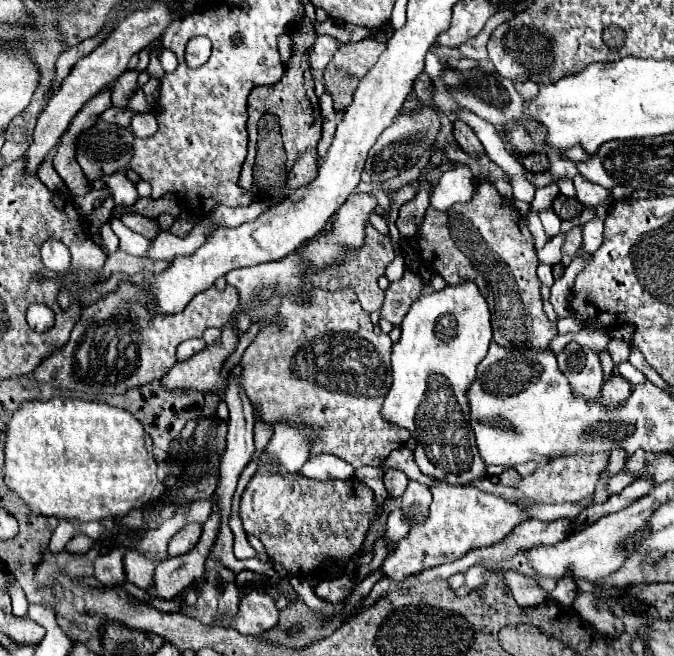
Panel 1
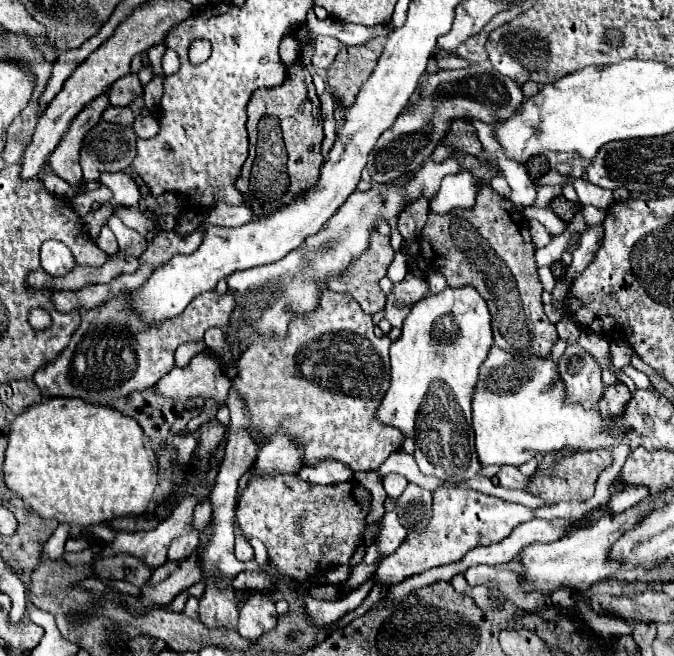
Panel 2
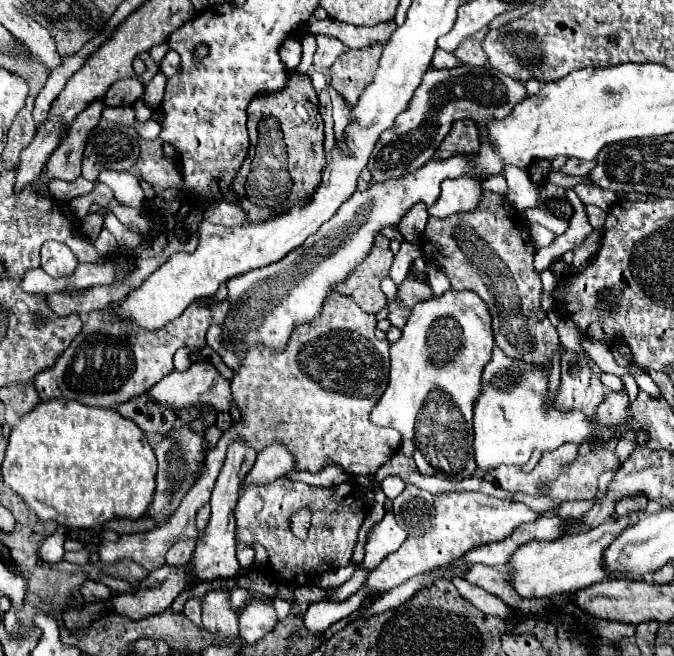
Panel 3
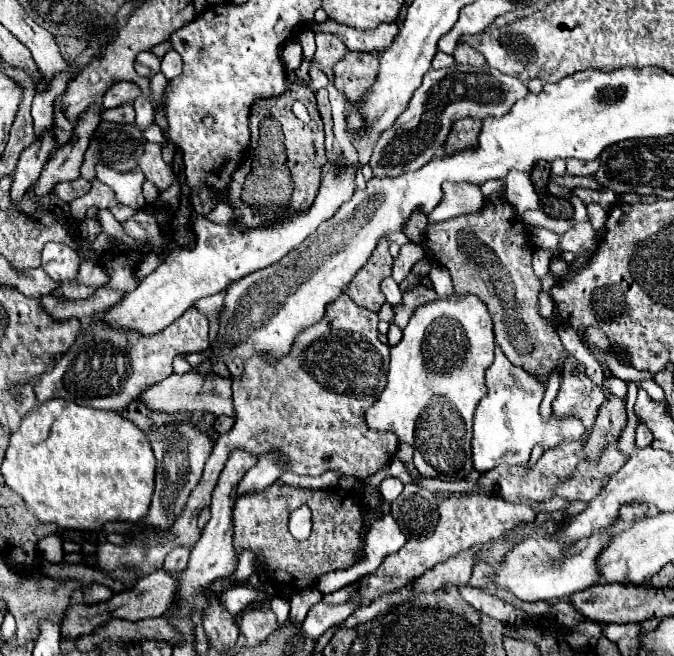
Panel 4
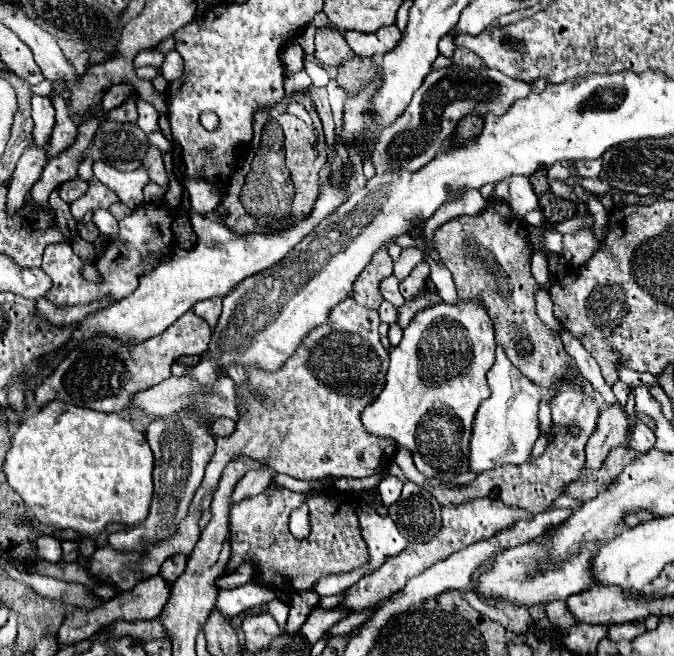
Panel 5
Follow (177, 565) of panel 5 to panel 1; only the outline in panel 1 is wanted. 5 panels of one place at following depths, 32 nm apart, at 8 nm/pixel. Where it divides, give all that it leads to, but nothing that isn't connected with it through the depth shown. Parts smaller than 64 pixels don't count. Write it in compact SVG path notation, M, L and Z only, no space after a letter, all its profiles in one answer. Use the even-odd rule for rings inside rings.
M186 524L184 530L172 536L172 540L168 542L168 556L180 556L184 552L190 552L196 546L200 534L202 534L200 524Z

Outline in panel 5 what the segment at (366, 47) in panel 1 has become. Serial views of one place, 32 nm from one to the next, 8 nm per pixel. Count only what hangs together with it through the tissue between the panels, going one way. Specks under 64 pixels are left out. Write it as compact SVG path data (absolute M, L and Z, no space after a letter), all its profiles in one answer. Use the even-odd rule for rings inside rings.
M352 56L338 66L336 82L348 96L356 96L364 84L368 84L378 72L378 64L368 56Z

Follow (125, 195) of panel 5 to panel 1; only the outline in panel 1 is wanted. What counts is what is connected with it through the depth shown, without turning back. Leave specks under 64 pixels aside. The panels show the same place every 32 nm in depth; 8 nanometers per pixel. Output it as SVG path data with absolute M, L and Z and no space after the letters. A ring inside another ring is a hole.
M118 172L118 174L106 176L104 180L106 180L110 192L114 194L114 202L116 202L116 204L120 204L120 206L132 206L132 204L136 204L138 192L136 192L134 182L130 182L130 180L126 178L126 174Z

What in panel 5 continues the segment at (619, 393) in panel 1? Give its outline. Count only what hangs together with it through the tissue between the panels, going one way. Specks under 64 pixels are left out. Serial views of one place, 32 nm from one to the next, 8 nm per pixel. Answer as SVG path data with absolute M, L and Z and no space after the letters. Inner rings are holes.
M614 402L602 408L596 428L586 444L586 464L588 468L600 468L604 456L610 448L620 446L624 442L624 434L628 430L628 416L622 410L620 402Z

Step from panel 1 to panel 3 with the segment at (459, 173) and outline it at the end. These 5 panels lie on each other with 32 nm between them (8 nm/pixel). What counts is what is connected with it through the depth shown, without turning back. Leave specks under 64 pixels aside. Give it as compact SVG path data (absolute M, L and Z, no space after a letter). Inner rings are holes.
M462 176L460 180L446 180L442 184L440 200L436 200L434 208L428 210L429 216L446 218L456 212L472 212L478 206L482 186L478 180L472 180L470 176Z

